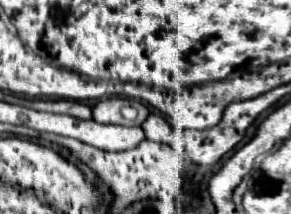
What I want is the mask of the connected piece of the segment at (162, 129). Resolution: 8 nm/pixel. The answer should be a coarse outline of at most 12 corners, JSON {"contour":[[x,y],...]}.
{"contour":[[150,113],[142,123],[144,135],[156,143],[170,143],[170,123]]}

